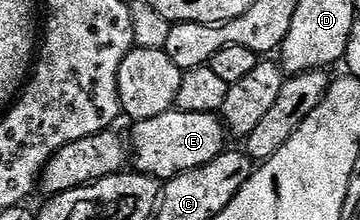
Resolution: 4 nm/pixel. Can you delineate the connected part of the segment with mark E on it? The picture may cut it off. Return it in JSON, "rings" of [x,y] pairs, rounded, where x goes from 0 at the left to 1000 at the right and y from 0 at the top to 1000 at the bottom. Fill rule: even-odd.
{"rings":[[[478,491],[422,541],[378,550],[358,605],[358,700],[372,768],[419,809],[467,818],[494,791],[553,768],[633,677],[636,595],[606,514],[514,509]]]}

